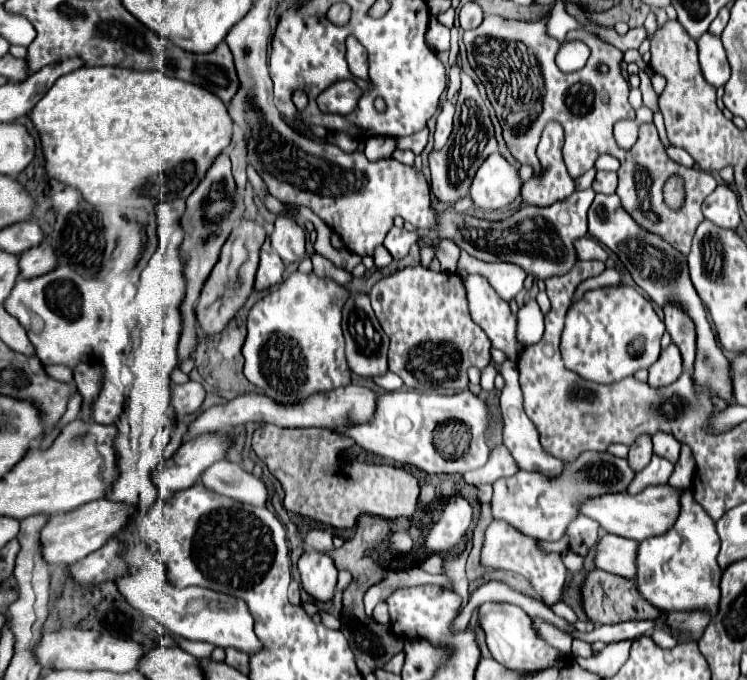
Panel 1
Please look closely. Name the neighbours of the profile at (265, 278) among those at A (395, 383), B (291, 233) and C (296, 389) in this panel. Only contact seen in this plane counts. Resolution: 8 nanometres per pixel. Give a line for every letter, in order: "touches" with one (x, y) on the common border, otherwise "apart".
A: apart
B: touches (275, 252)
C: touches (277, 284)

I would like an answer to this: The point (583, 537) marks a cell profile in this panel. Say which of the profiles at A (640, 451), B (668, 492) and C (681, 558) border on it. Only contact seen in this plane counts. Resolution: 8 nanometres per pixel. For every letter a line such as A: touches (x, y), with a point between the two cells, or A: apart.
A: apart
B: touches (591, 518)
C: apart

